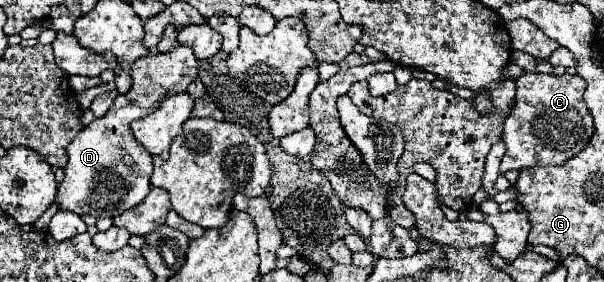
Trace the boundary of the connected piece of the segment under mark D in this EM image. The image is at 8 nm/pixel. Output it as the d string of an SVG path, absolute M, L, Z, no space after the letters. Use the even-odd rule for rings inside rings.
M179 42L169 52L149 52L131 64L133 86L127 94L119 94L101 118L85 126L67 146L65 178L57 188L55 204L59 210L75 212L77 216L91 214L95 218L115 218L125 210L135 208L149 194L149 174L153 172L151 156L131 134L129 124L155 112L163 98L183 92L197 78L197 58L191 48Z

